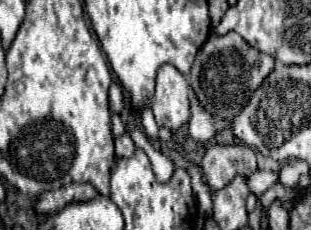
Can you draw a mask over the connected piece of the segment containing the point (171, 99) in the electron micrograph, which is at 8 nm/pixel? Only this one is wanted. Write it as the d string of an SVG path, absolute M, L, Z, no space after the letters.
M172 64L158 68L152 112L158 126L166 126L174 132L190 118L190 86Z

